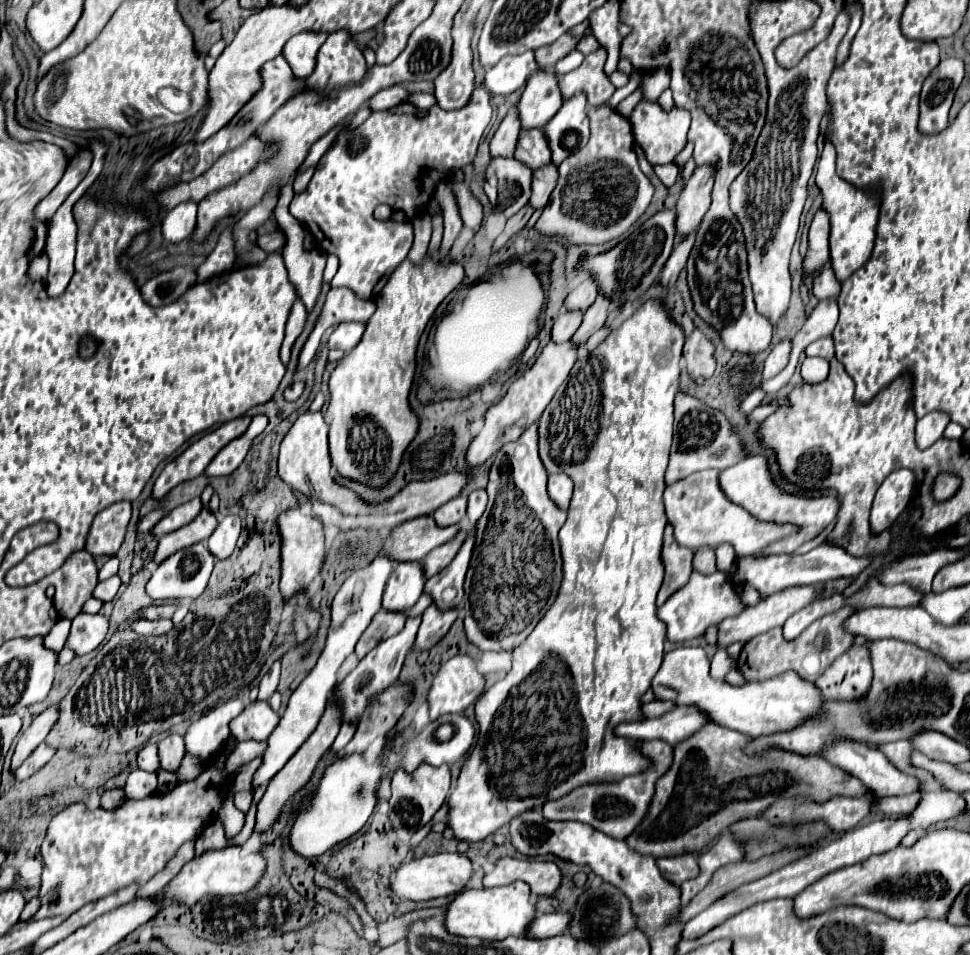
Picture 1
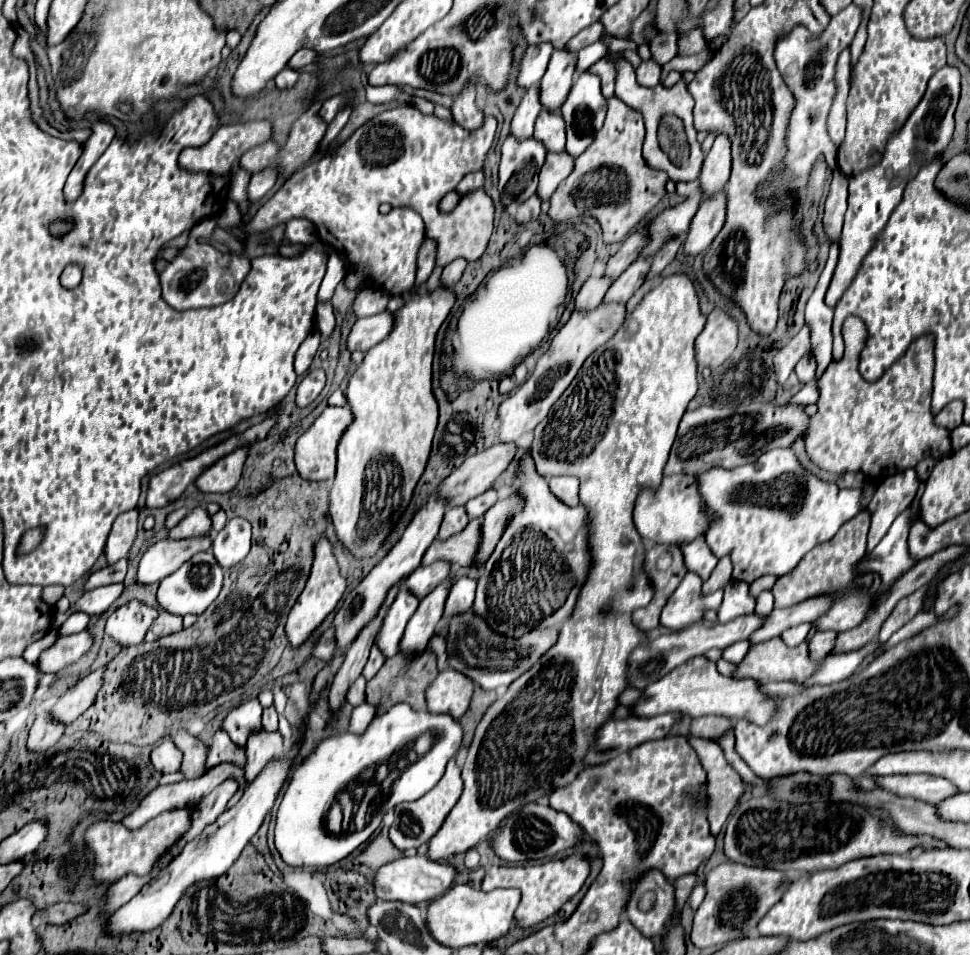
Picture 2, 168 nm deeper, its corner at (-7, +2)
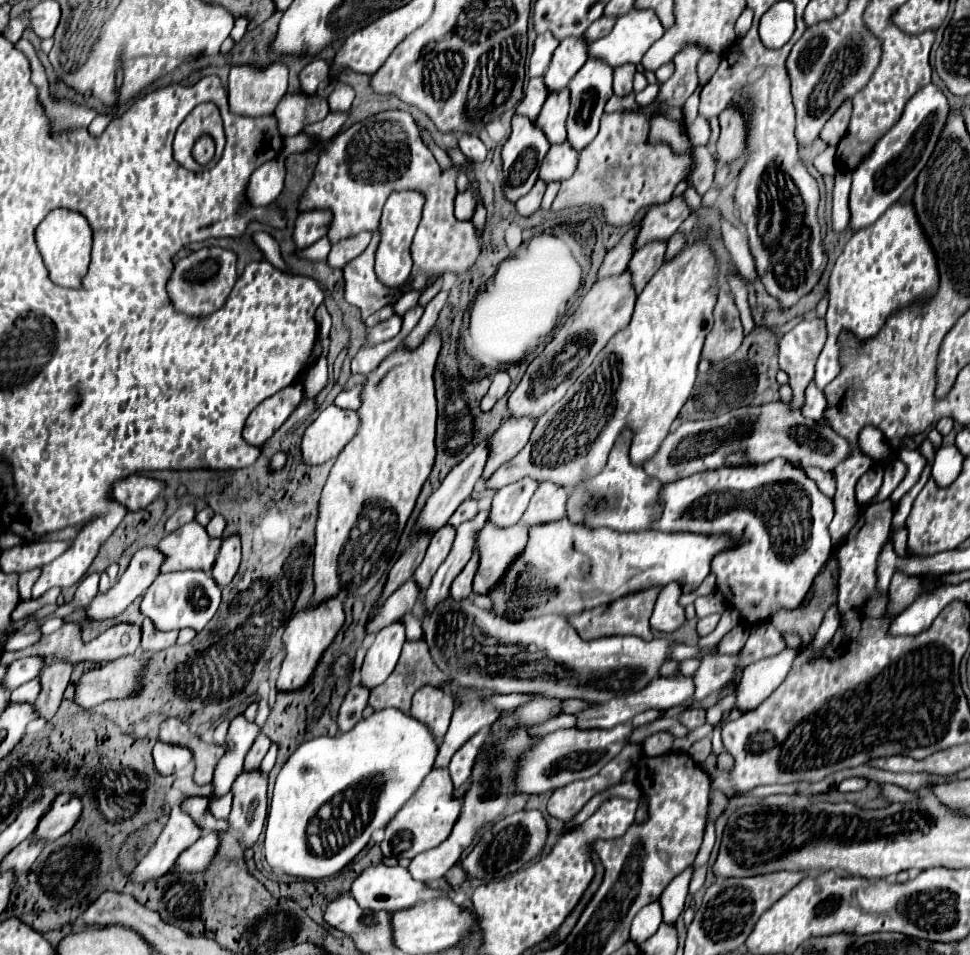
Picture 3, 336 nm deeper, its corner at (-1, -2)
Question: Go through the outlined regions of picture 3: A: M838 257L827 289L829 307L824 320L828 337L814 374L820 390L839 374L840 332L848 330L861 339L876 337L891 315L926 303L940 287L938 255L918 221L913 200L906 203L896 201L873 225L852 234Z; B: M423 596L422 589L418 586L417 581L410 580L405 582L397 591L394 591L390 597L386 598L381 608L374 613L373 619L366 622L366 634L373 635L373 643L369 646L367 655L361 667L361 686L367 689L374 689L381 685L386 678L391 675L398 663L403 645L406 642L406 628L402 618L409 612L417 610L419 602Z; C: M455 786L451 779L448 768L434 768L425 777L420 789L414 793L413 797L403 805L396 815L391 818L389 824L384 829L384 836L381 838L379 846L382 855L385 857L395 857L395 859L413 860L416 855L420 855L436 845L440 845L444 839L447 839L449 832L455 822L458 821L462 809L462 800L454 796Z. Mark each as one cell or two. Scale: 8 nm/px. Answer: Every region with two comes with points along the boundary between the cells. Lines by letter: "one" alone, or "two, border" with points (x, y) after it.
A: one
B: two, border (401, 620), (397, 619), (387, 624), (373, 635)
C: one

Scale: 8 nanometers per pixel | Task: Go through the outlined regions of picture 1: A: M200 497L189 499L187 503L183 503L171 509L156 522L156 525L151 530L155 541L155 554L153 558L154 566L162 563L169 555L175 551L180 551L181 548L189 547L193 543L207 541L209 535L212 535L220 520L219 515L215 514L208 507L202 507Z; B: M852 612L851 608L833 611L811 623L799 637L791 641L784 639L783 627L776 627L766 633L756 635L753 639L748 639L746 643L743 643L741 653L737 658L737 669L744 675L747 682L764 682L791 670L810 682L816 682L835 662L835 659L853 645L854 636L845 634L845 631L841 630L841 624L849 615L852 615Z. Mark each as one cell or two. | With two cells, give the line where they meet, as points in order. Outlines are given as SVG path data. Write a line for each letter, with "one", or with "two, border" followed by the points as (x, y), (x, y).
A: two, border (203, 508), (193, 519), (174, 530), (165, 532), (156, 539)
B: one

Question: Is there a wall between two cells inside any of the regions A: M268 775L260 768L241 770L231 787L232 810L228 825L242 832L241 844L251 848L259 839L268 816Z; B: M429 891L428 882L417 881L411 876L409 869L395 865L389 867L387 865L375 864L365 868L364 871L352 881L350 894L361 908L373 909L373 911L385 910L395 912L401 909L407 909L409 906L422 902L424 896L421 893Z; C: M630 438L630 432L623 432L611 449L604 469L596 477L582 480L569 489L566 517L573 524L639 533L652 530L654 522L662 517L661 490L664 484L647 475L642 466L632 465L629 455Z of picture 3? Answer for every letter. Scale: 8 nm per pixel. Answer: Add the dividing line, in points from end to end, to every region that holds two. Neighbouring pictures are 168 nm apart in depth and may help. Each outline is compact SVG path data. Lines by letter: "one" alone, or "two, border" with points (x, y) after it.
A: one
B: one
C: one

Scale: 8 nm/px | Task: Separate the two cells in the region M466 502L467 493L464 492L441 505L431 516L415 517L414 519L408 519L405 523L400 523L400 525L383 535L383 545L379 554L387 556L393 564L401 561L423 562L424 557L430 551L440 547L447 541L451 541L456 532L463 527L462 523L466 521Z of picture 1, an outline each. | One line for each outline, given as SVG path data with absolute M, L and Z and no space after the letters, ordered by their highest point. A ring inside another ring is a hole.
M464 492L457 497L450 499L441 505L437 511L431 515L436 525L448 527L450 525L462 524L466 521L467 493Z
M430 515L408 519L383 535L379 554L391 562L423 562L424 557L447 541L451 541L462 524L439 527Z

